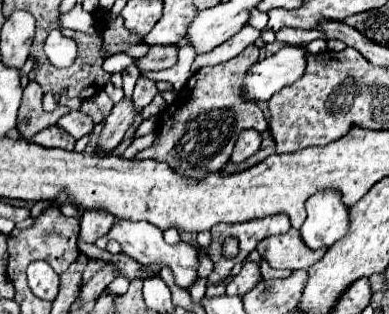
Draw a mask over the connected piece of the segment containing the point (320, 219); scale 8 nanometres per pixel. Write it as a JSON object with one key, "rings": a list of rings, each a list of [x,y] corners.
{"rings":[[[327,189],[327,191],[317,191],[313,197],[307,199],[307,219],[301,227],[301,239],[309,249],[319,249],[319,247],[331,247],[337,239],[347,235],[349,231],[349,207],[343,203],[339,191]]]}

